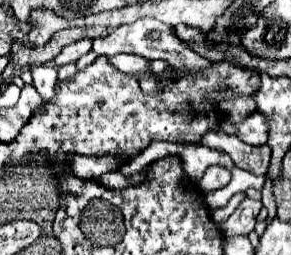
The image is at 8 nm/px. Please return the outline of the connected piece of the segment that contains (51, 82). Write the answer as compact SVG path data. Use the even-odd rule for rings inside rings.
M53 65L31 67L31 75L33 75L33 87L43 97L43 101L47 103L49 99L53 99L55 97L55 85L57 85L57 69Z

